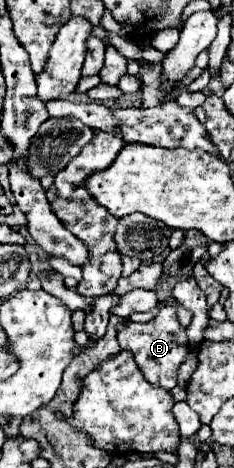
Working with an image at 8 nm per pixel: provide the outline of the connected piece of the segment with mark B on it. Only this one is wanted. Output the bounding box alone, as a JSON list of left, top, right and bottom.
[118,306,188,390]

